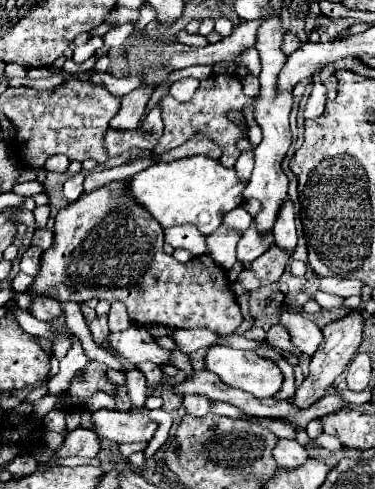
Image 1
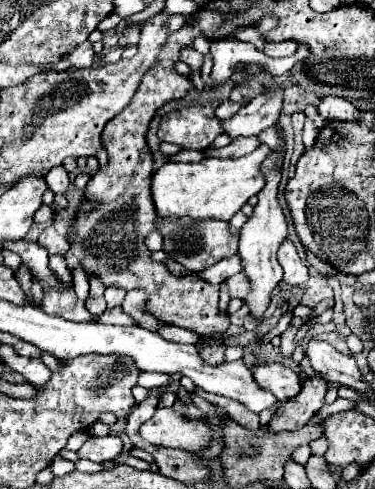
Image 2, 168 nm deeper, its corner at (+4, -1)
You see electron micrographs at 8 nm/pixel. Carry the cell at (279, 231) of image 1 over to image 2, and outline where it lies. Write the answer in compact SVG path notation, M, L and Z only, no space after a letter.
M286 239L278 251L278 261L284 269L284 281L292 285L304 285L310 279L308 267L302 263L300 255L296 253L296 247Z

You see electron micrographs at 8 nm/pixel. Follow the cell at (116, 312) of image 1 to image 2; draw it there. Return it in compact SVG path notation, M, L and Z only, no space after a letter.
M106 287L106 291L104 291L104 299L106 299L108 307L118 307L122 303L124 295L126 295L126 291L122 291L118 287Z

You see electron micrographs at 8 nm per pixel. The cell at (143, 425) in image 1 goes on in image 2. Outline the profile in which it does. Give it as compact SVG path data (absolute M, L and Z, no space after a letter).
M156 409L154 417L140 427L140 435L156 447L198 453L210 445L212 425L202 419L192 421L174 409Z

